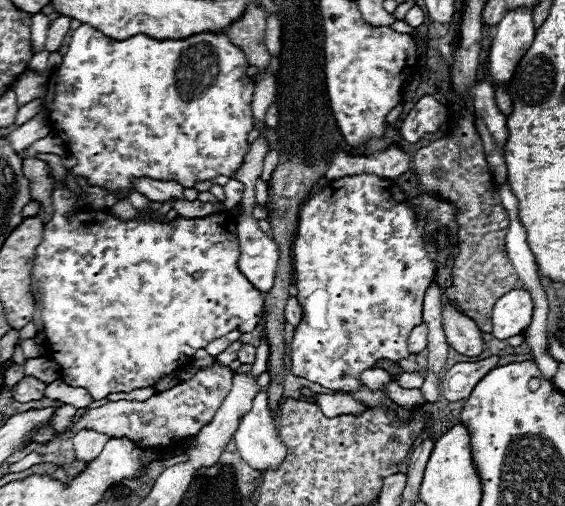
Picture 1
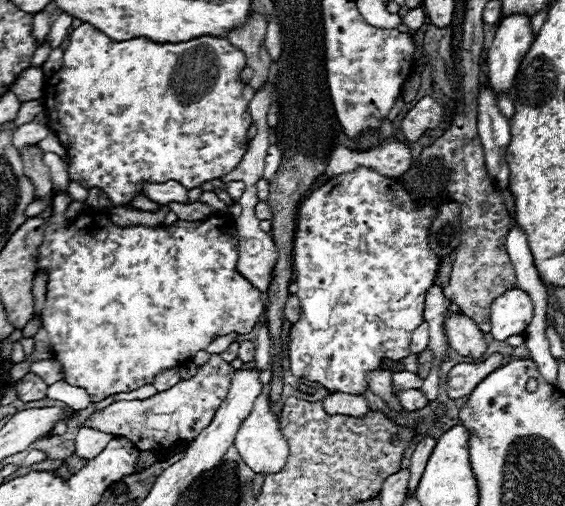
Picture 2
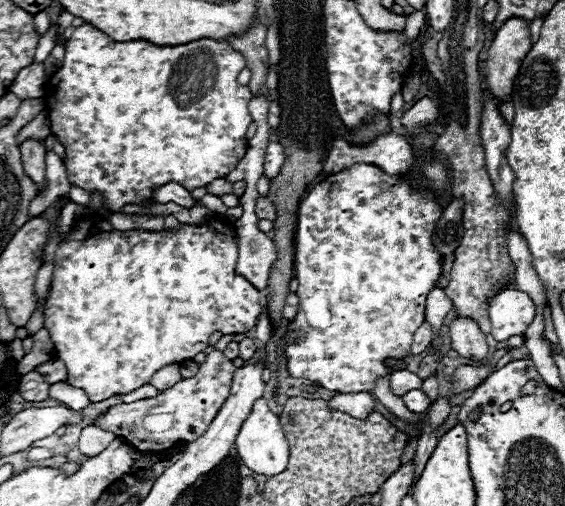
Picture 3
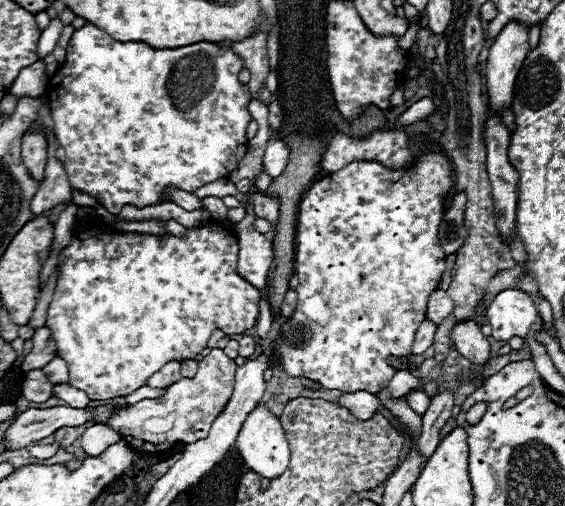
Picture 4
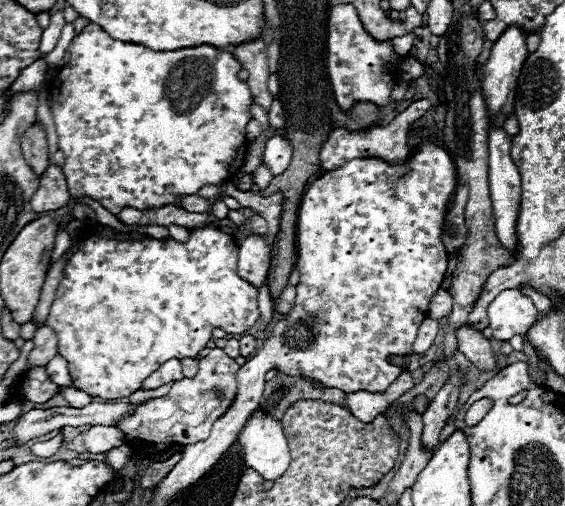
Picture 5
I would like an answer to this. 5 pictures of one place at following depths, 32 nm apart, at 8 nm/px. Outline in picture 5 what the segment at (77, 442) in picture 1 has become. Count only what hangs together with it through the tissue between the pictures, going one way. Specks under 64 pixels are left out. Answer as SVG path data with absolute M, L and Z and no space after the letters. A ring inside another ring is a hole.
M92 426L84 438L84 446L92 454L108 452L110 448L120 446L124 442L126 442L124 432L120 428L114 428L114 426Z

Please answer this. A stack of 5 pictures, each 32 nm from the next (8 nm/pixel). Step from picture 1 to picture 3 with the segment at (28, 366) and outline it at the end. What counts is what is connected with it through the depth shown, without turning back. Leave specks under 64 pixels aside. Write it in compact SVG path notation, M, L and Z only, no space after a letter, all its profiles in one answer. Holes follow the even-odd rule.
M54 358L54 360L50 360L50 362L42 364L42 366L38 366L36 370L38 370L40 374L44 374L44 378L46 378L48 384L66 382L66 378L68 378L68 372L66 372L64 362L60 362L58 358Z

